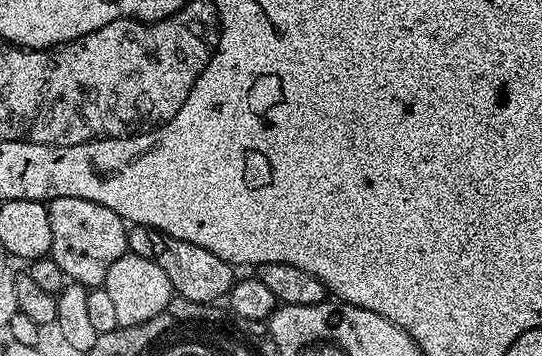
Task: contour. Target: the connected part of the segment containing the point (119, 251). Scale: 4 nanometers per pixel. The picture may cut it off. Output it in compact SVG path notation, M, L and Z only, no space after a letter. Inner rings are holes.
M58 198L47 201L50 214L50 258L62 266L69 281L91 290L103 285L106 274L128 251L129 225L114 210L86 198Z

